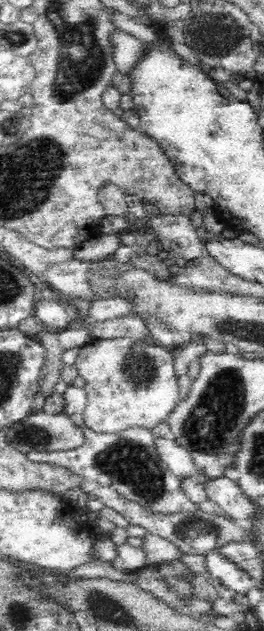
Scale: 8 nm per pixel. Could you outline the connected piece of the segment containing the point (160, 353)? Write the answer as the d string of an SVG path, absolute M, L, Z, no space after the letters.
M92 339L80 348L74 363L79 375L85 379L85 425L92 431L110 434L132 425L152 430L164 422L179 401L174 363L175 352L149 344L144 339Z

